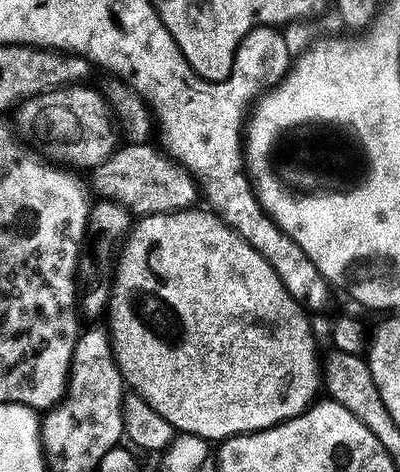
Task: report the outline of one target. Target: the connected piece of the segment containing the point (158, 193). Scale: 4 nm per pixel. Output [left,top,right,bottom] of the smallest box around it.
[93,142,200,218]

